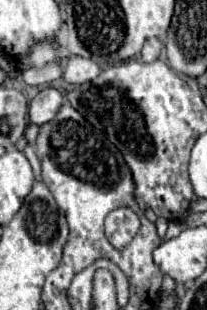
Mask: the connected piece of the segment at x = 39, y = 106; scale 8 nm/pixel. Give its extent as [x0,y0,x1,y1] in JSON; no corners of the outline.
[29,87,63,125]

